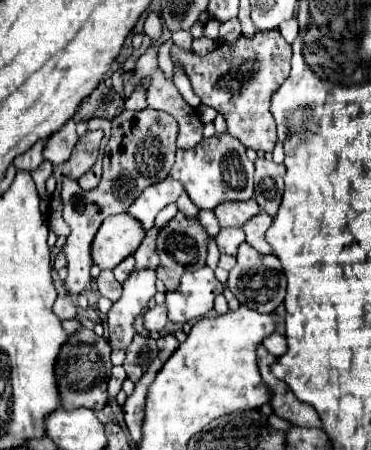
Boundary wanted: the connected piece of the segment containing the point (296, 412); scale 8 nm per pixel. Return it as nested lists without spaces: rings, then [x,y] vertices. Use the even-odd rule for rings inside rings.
[[[258,347],[258,367],[260,367],[260,375],[262,375],[264,383],[266,383],[266,385],[272,389],[272,393],[274,393],[274,395],[272,395],[272,401],[270,401],[270,405],[274,407],[274,413],[276,413],[278,417],[288,419],[292,425],[318,427],[318,429],[320,429],[322,425],[320,425],[318,413],[316,413],[310,405],[298,401],[298,399],[294,397],[294,393],[288,389],[288,385],[272,375],[272,371],[270,371],[270,365],[272,365],[272,363],[276,363],[276,357],[270,355],[264,347]]]

